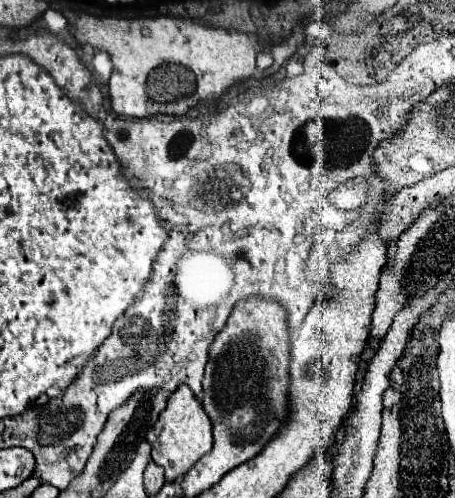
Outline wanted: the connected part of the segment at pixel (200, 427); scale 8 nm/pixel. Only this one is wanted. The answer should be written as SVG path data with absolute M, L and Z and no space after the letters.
M179 385L169 395L167 407L161 411L153 431L149 431L145 435L145 441L151 445L153 461L165 469L167 481L175 481L177 477L185 475L191 469L191 465L197 463L201 459L201 455L205 455L211 449L211 445L213 445L211 421L203 409L203 405L197 401L197 397L193 395L193 391L187 385Z

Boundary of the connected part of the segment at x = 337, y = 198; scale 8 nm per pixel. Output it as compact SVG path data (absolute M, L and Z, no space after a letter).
M357 177L357 179L351 179L351 181L339 185L335 189L335 195L331 195L327 199L337 209L347 209L347 211L353 211L355 207L365 205L365 179Z

